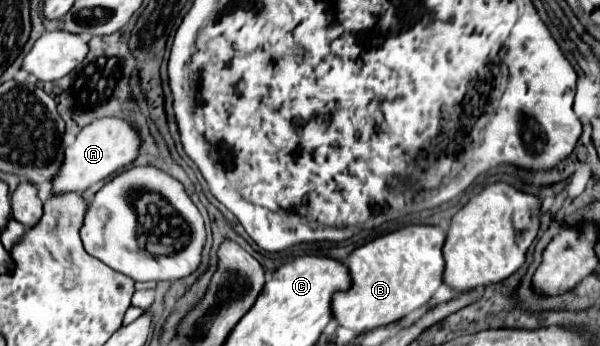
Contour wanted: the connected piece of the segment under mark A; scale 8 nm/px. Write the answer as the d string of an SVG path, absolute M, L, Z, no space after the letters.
M103 117L97 119L77 135L75 143L65 149L65 161L51 183L51 193L65 193L65 191L85 191L89 185L95 185L107 179L111 173L117 173L129 167L141 151L141 135L139 131L121 117Z

